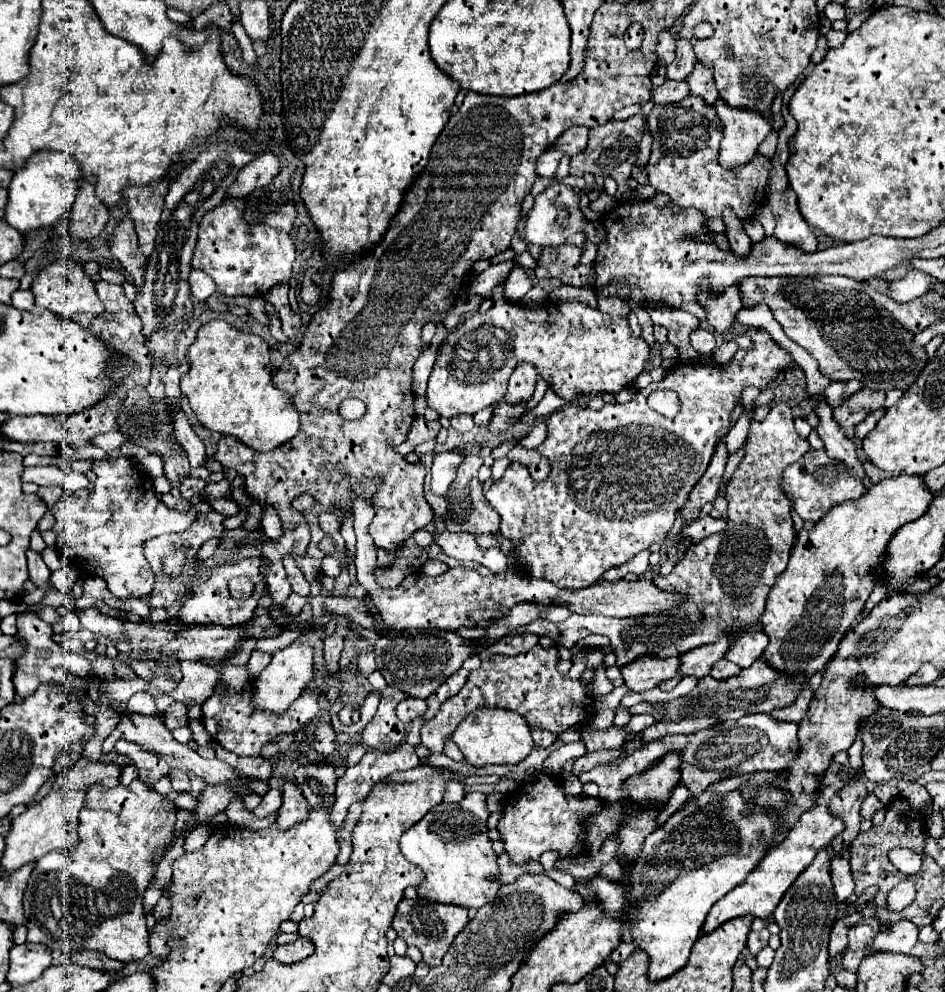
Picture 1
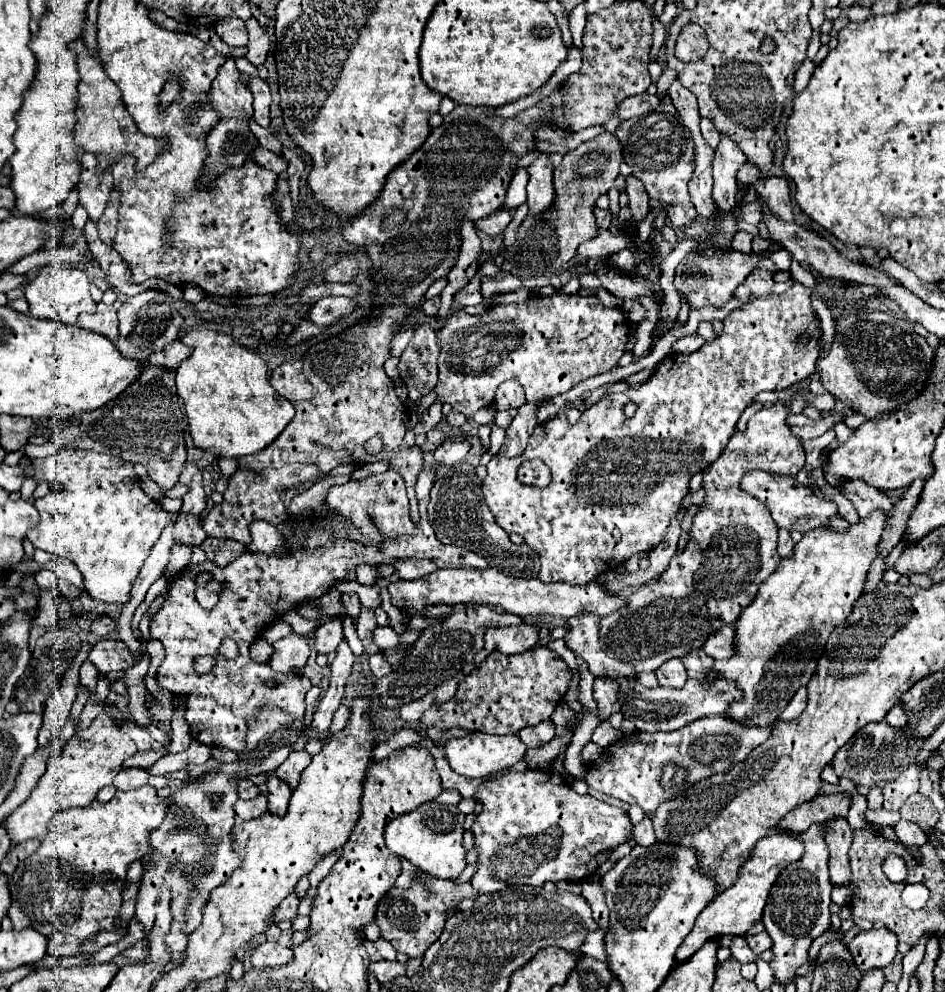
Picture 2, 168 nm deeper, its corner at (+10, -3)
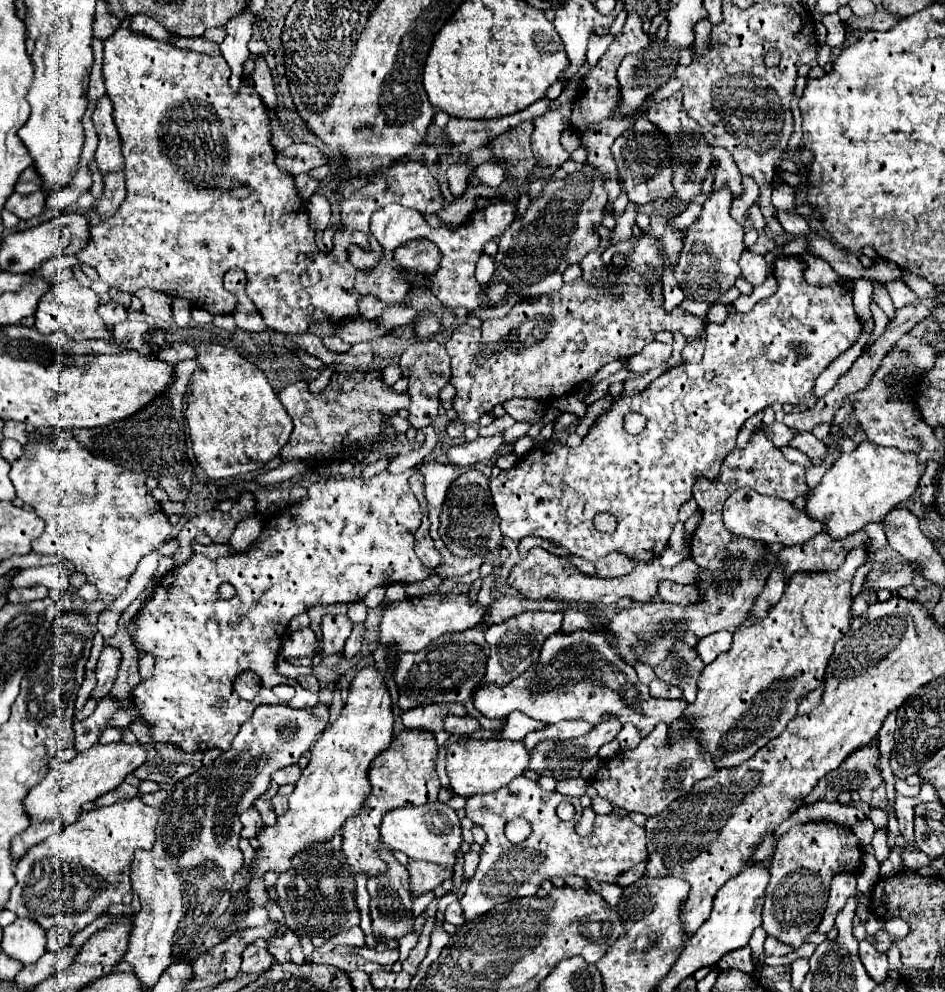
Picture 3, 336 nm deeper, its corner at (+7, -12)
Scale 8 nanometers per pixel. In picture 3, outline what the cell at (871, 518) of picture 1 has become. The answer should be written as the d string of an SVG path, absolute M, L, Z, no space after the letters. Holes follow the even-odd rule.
M856 546L834 572L794 574L780 602L770 606L760 622L740 626L730 650L702 670L698 698L686 710L686 718L694 718L694 722L670 726L672 740L690 728L700 730L716 766L726 768L748 760L768 740L780 736L786 724L796 718L800 700L822 684L834 644L852 624L852 578L866 560L866 546Z

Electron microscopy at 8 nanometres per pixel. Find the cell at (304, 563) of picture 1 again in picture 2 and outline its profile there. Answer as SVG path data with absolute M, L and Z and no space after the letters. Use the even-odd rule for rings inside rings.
M253 521L249 525L251 543L245 547L249 553L265 553L265 555L285 555L283 553L283 535L275 525L267 521Z

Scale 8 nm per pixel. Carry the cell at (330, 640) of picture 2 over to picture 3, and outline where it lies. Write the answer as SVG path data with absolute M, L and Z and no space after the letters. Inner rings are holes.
M324 616L322 618L322 656L338 656L344 650L344 642L352 632L348 616Z

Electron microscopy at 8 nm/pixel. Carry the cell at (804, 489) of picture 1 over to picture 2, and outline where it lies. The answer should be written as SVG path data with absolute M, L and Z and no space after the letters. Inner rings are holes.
M749 471L745 473L745 477L741 479L741 489L753 497L757 497L763 505L767 505L773 521L787 531L801 531L807 533L811 529L823 527L829 523L829 517L833 513L837 513L837 505L833 499L825 499L825 497L817 497L813 495L813 491L801 483L797 483L795 477L785 477L785 475L769 475L763 471Z

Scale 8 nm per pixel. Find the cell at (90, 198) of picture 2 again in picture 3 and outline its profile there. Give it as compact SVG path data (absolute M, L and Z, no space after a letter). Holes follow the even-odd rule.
M102 96L98 100L98 106L92 114L92 122L98 134L98 148L96 148L96 164L102 176L108 176L112 172L118 172L124 168L124 158L120 152L120 136L116 122L112 118L112 102Z

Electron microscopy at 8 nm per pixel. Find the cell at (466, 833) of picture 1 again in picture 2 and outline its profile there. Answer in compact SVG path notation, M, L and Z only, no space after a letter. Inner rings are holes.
M427 801L417 809L403 813L385 825L385 843L399 857L409 859L417 869L427 871L439 879L457 879L465 869L465 847L463 847L463 821L465 815L455 805L441 805Z

